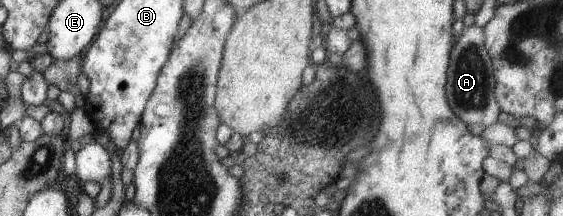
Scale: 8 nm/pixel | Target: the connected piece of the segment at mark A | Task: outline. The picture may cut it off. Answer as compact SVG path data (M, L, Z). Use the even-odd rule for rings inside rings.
M476 25L464 26L460 36L453 41L446 67L445 97L450 110L467 124L490 126L497 121L499 108L494 94L491 60L484 50L484 32Z

